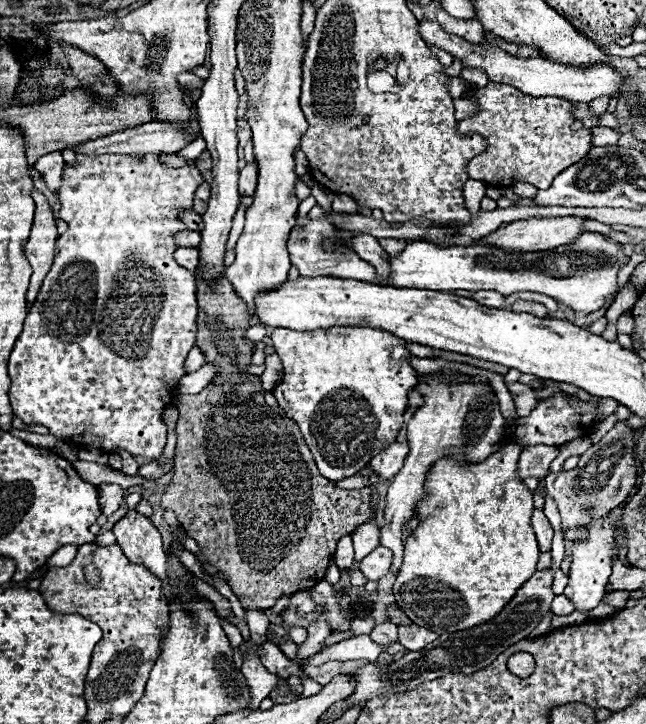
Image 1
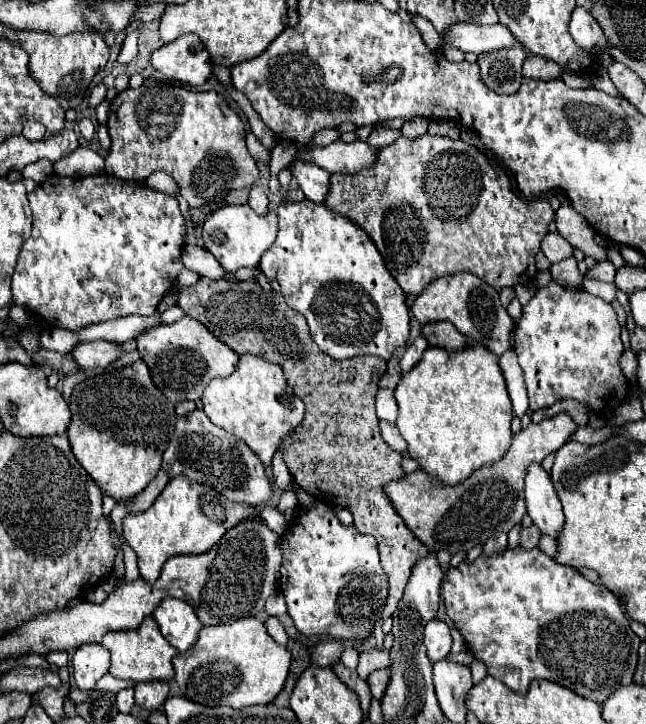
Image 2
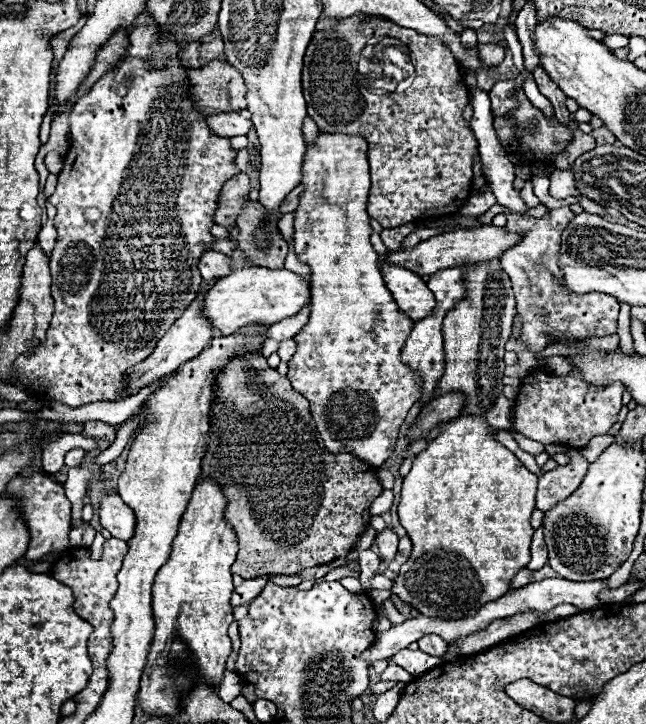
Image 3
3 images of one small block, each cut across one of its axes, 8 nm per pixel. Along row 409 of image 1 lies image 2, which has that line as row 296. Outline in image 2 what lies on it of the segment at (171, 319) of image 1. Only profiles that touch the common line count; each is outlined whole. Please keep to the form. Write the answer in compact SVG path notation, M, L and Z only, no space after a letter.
M52 174L48 180L38 184L34 192L28 194L28 200L30 200L30 210L32 210L34 222L32 222L32 234L20 250L18 264L16 264L16 270L12 276L12 304L24 306L30 312L30 316L36 318L46 328L64 328L64 330L72 330L72 332L78 332L90 324L118 320L118 318L124 318L130 314L154 316L158 302L176 284L176 278L184 268L182 258L180 258L182 246L184 246L184 218L180 214L178 200L174 196L168 196L156 188L148 188L144 182L118 180L116 176L110 176L110 174L96 174L96 176L82 176L82 178Z

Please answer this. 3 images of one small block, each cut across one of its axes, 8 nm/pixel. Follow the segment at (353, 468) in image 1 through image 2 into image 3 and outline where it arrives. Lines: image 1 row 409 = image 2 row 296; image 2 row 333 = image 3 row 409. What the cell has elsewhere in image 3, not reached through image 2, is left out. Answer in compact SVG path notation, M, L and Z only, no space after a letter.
M320 132L314 144L306 148L302 164L302 184L306 190L300 196L300 204L294 212L294 248L298 258L312 268L312 300L310 320L294 336L298 348L288 362L288 378L292 388L308 398L316 430L320 432L330 454L350 452L372 468L380 468L394 450L398 430L408 410L420 398L422 378L400 360L402 344L406 342L406 336L410 336L414 320L398 310L390 290L382 280L378 254L370 244L372 228L366 214L370 170L366 150L368 144L362 136L324 132Z

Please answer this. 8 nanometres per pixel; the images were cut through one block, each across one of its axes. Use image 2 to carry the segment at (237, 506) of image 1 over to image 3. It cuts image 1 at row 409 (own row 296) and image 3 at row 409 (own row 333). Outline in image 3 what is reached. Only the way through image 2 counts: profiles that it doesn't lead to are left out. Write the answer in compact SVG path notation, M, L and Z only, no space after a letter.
M260 352L230 358L216 376L212 392L210 442L200 464L200 482L206 478L218 482L226 496L224 520L236 532L240 548L232 572L246 580L274 574L294 576L300 570L346 556L370 524L368 508L382 492L376 470L352 454L328 454L310 416L308 400L290 388L286 376L268 368Z

